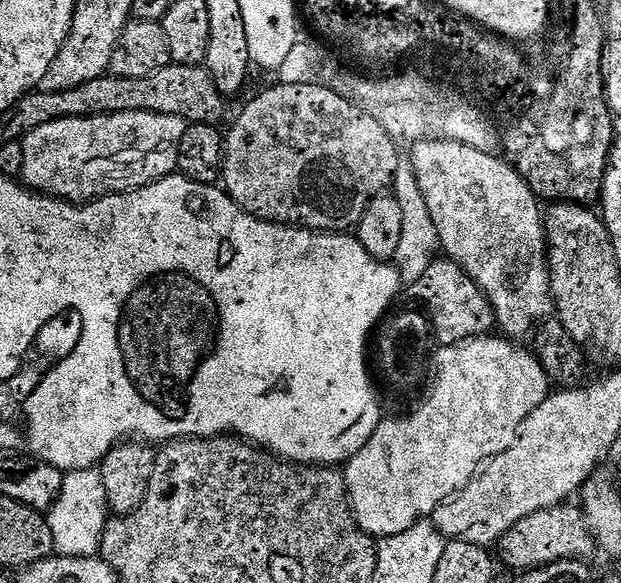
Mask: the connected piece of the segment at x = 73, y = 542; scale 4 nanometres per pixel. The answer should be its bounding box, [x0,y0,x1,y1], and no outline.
[46,468,110,558]

